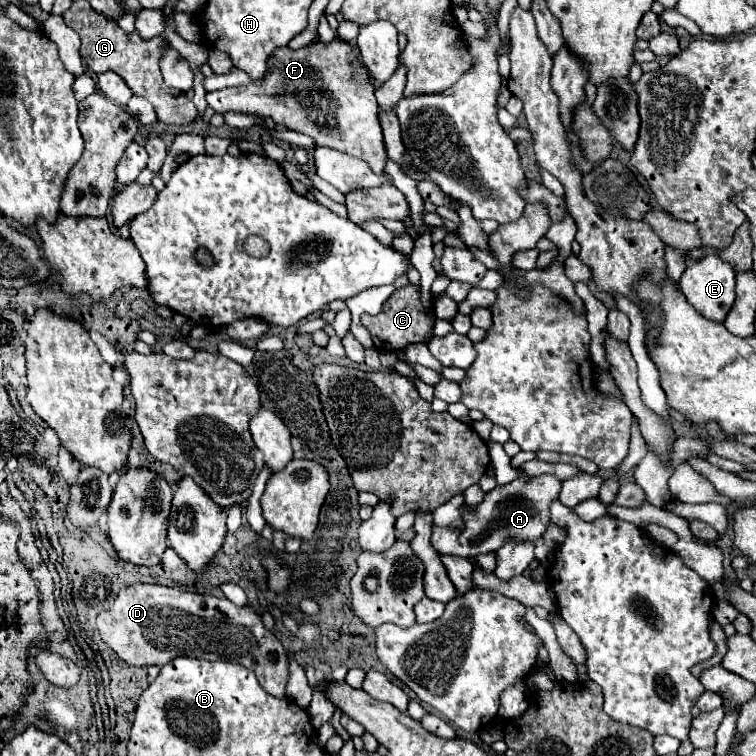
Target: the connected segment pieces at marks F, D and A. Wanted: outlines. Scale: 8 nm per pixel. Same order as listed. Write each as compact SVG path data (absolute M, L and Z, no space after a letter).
M339 36L327 44L313 42L299 50L281 46L269 56L267 72L261 84L207 92L207 102L215 108L215 112L235 110L271 118L275 124L283 124L289 130L311 136L317 146L327 146L365 160L371 170L381 174L387 150L377 118L377 100L369 80L357 80L357 60L349 62L349 52L357 50Z
M133 584L123 588L113 608L107 612L101 612L97 616L97 630L101 634L101 640L107 642L121 660L125 660L131 666L165 666L177 656L191 656L191 658L205 658L205 660L227 660L241 664L245 668L251 668L263 686L271 696L283 698L285 696L285 684L287 684L287 652L281 646L281 642L265 630L261 616L251 608L247 602L245 606L235 606L227 598L215 598L215 596L201 596L193 592L183 592L179 588L167 588L157 584Z
M521 474L519 480L497 486L493 492L485 494L485 500L477 508L463 506L465 526L463 528L433 528L431 534L431 546L437 550L437 554L445 556L479 556L487 552L499 550L503 542L507 540L539 540L543 530L547 528L549 520L549 504L551 498L557 498L561 490L561 482L555 476L537 476L529 478L527 474Z

